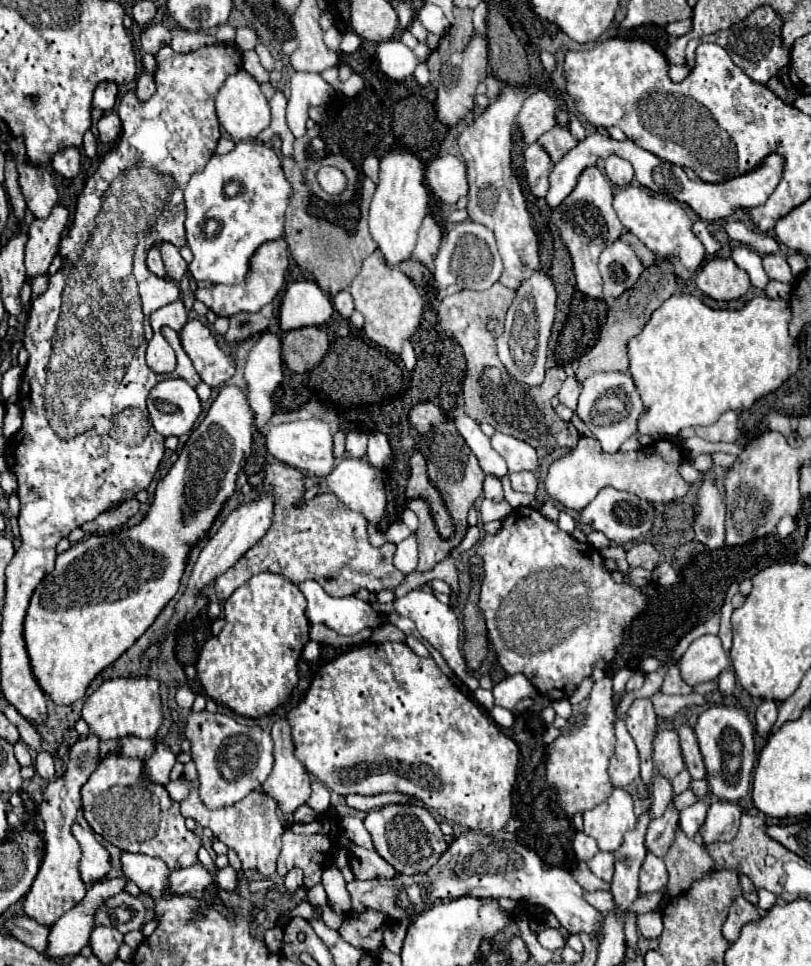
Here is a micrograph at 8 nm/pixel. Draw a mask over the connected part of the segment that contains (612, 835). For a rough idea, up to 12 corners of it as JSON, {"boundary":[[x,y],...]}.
{"boundary":[[626,789],[584,813],[584,831],[602,851],[616,851],[636,827]]}

